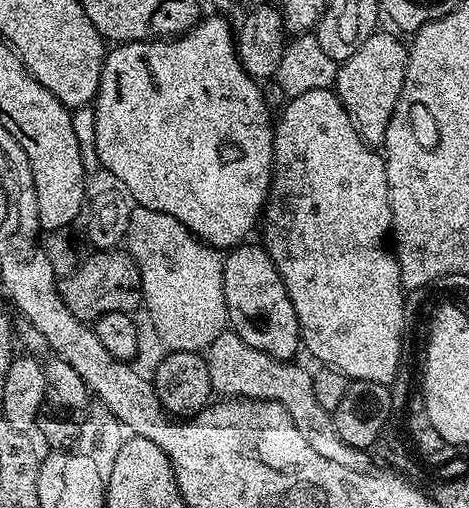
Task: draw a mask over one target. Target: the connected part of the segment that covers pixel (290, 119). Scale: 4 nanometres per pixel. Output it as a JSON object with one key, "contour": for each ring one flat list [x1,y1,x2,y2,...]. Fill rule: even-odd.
{"contour":[[329,88,308,90,298,97,287,99,282,110,282,117,277,117,274,126,274,174,270,177,270,194,266,197,264,215,260,220,260,240,266,253,272,258,288,290,288,298,296,310,298,329,302,332,301,347,305,351,307,348,319,360,319,365,340,370,351,380,393,385,393,380,398,376,398,367,402,364,402,331,406,328,407,293,402,286,398,257,391,244,392,210,388,198,388,174,383,153,367,144,366,139,359,134,348,110,344,110,337,91]]}

